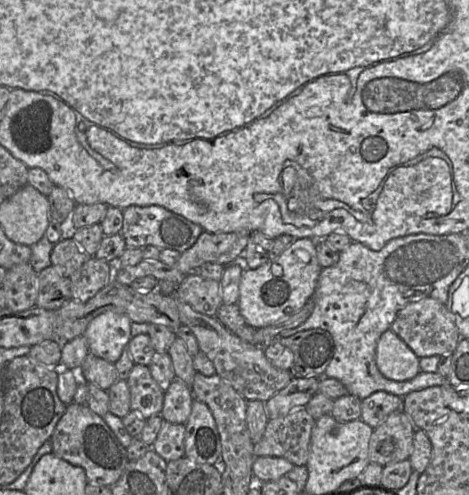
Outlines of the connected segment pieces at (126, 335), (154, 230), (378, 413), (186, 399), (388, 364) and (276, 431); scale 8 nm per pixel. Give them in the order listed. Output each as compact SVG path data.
M105 312L97 316L83 333L89 352L115 364L131 339L131 324L125 314Z
M157 205L129 206L123 209L123 236L126 248L144 248L153 245L161 250L171 249L181 254L189 249L197 241L203 228L185 217L171 212L170 210Z
M377 391L361 400L360 419L372 429L376 428L388 415L402 410L403 397Z
M174 379L164 392L160 415L163 420L174 424L185 424L193 404L191 389L181 380Z
M390 329L378 340L375 360L379 372L393 381L410 380L420 372L419 358Z
M305 408L269 419L261 440L253 445L255 457L282 457L293 465L306 465L315 419Z

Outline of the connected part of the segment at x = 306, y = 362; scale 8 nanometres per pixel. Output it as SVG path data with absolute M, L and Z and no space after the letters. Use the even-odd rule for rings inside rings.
M310 329L290 337L274 339L293 352L294 360L290 372L294 378L323 377L334 354L334 340L323 329Z

